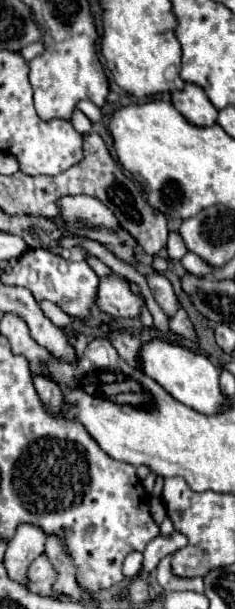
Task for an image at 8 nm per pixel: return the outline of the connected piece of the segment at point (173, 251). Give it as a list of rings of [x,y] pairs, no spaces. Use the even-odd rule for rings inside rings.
[[[169,233],[169,241],[167,241],[167,255],[171,259],[181,259],[187,253],[187,245],[181,239],[179,233]]]

